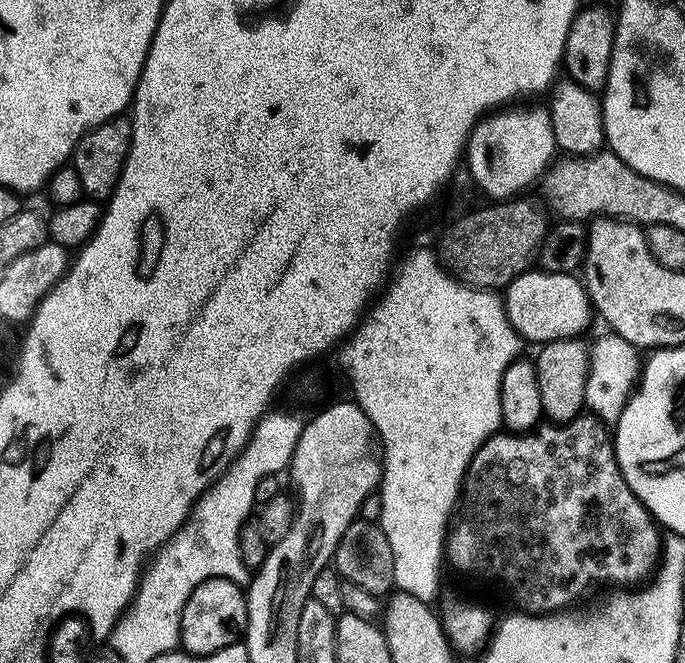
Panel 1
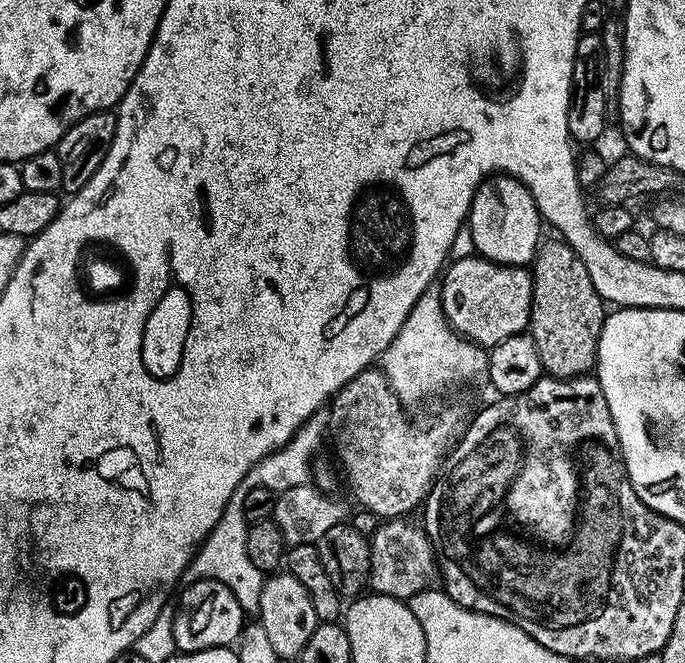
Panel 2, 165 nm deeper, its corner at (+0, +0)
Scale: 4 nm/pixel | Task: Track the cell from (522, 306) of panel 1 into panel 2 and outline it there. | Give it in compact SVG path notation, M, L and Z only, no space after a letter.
M479 254L464 256L447 265L443 273L444 285L438 288L440 303L453 325L461 333L467 334L475 343L490 350L498 341L521 335L529 327L532 319L532 278L533 273L524 266L501 266L485 260Z

